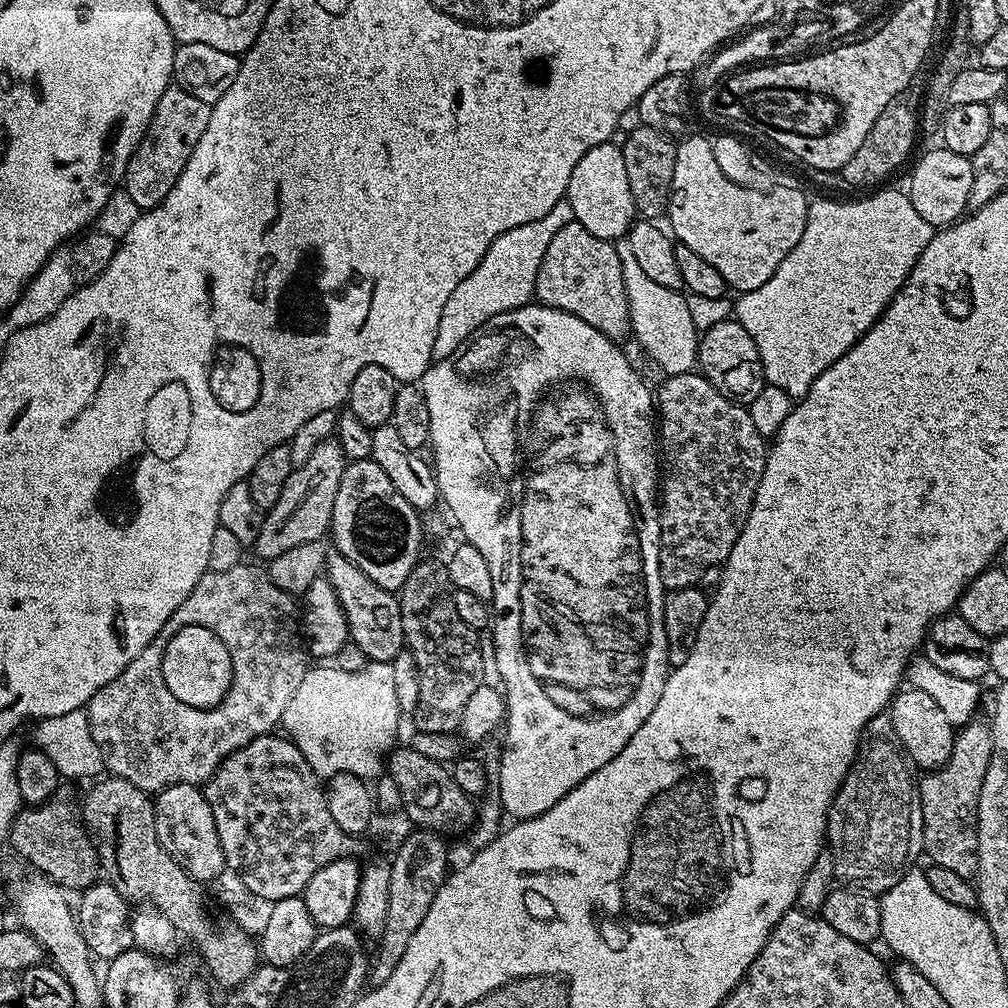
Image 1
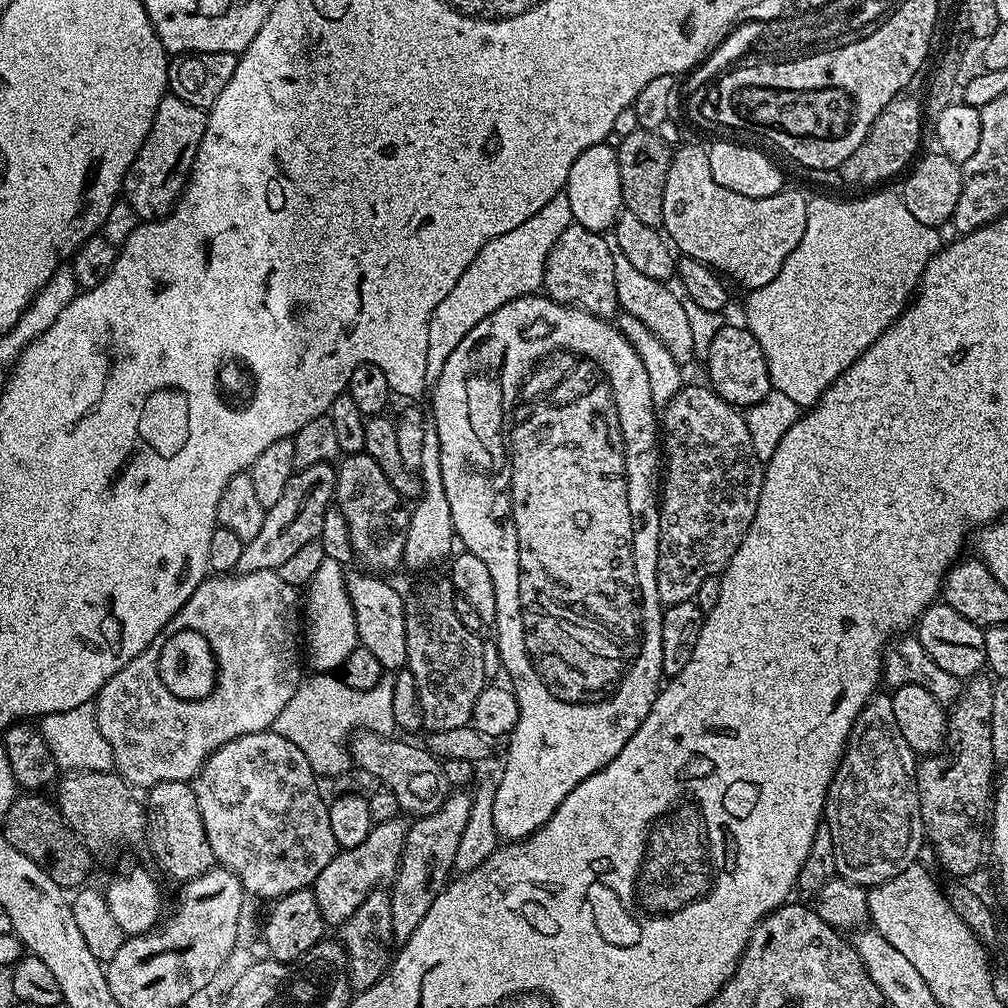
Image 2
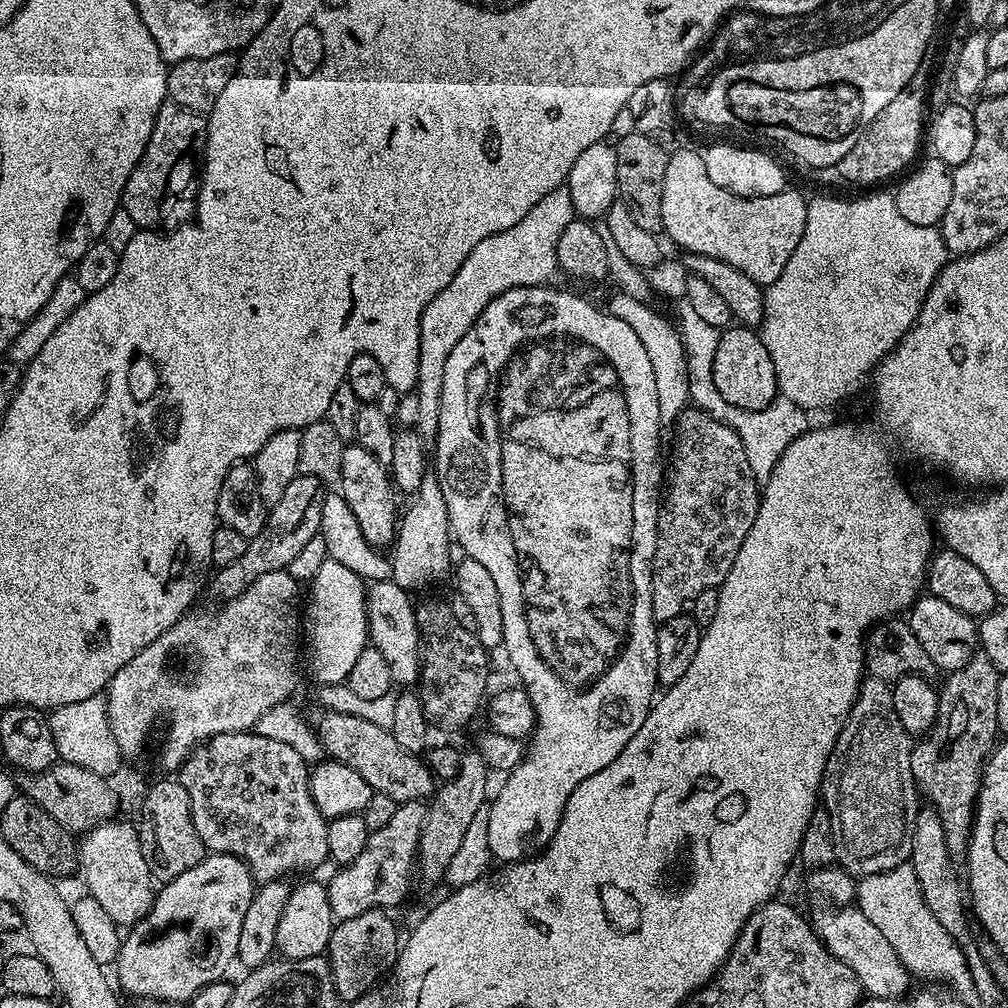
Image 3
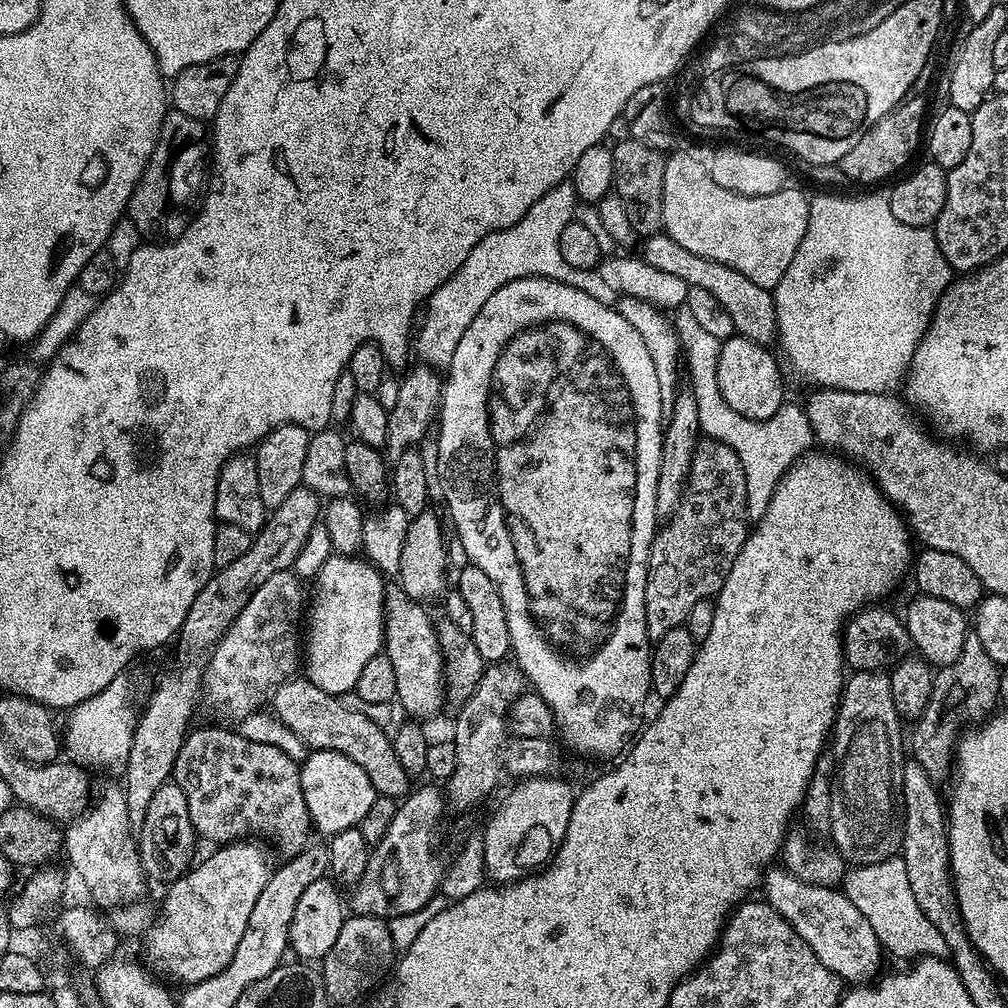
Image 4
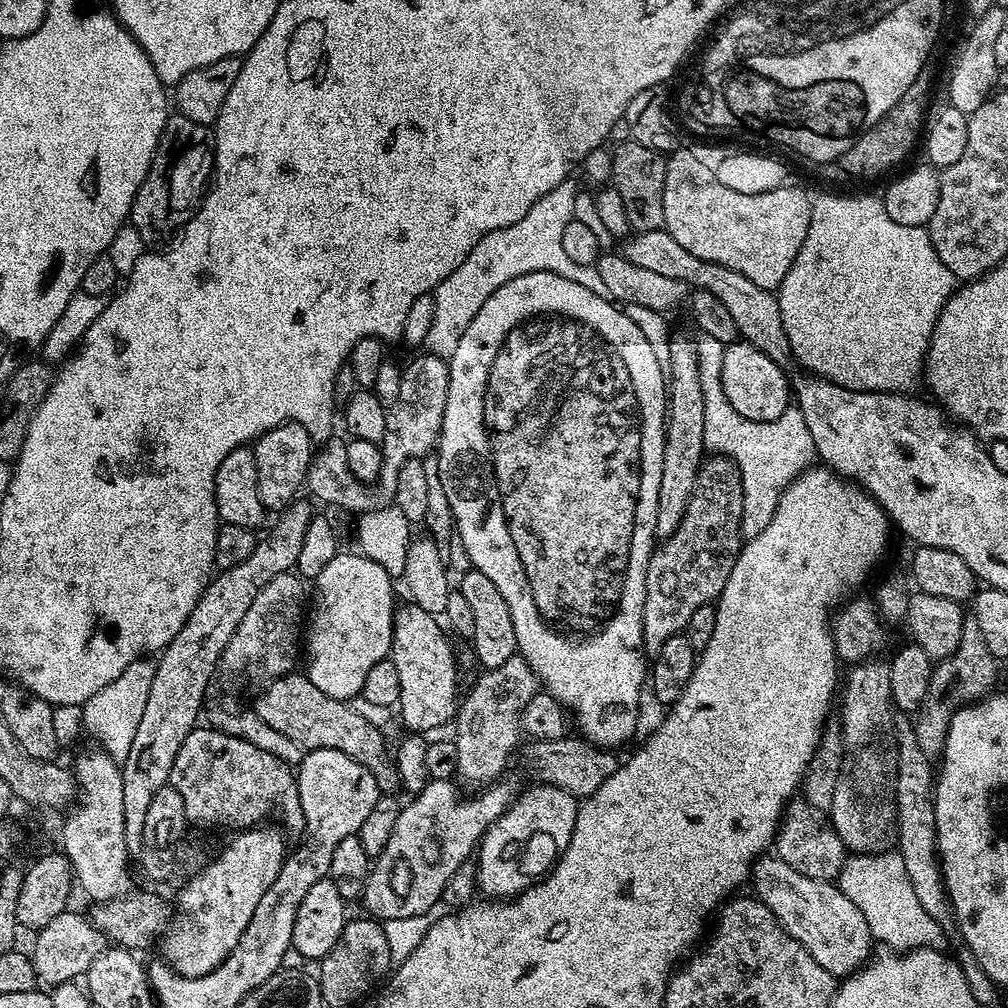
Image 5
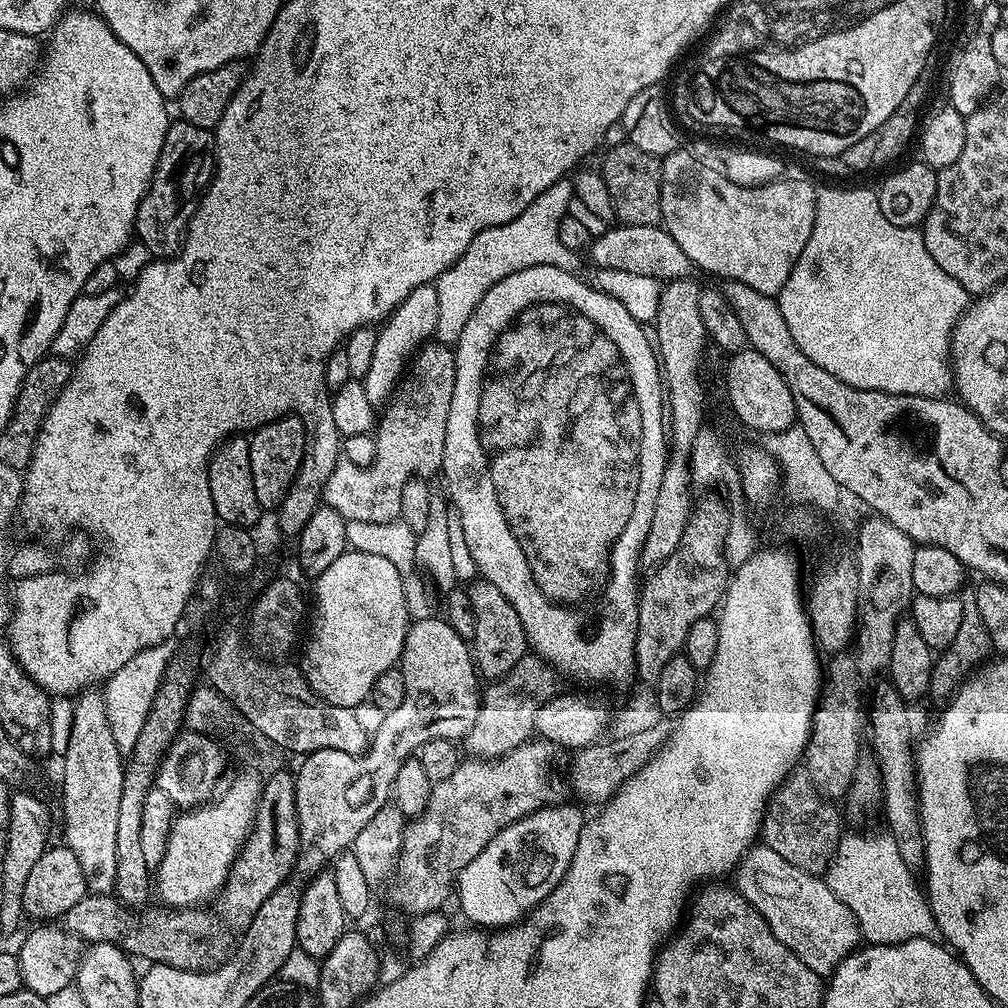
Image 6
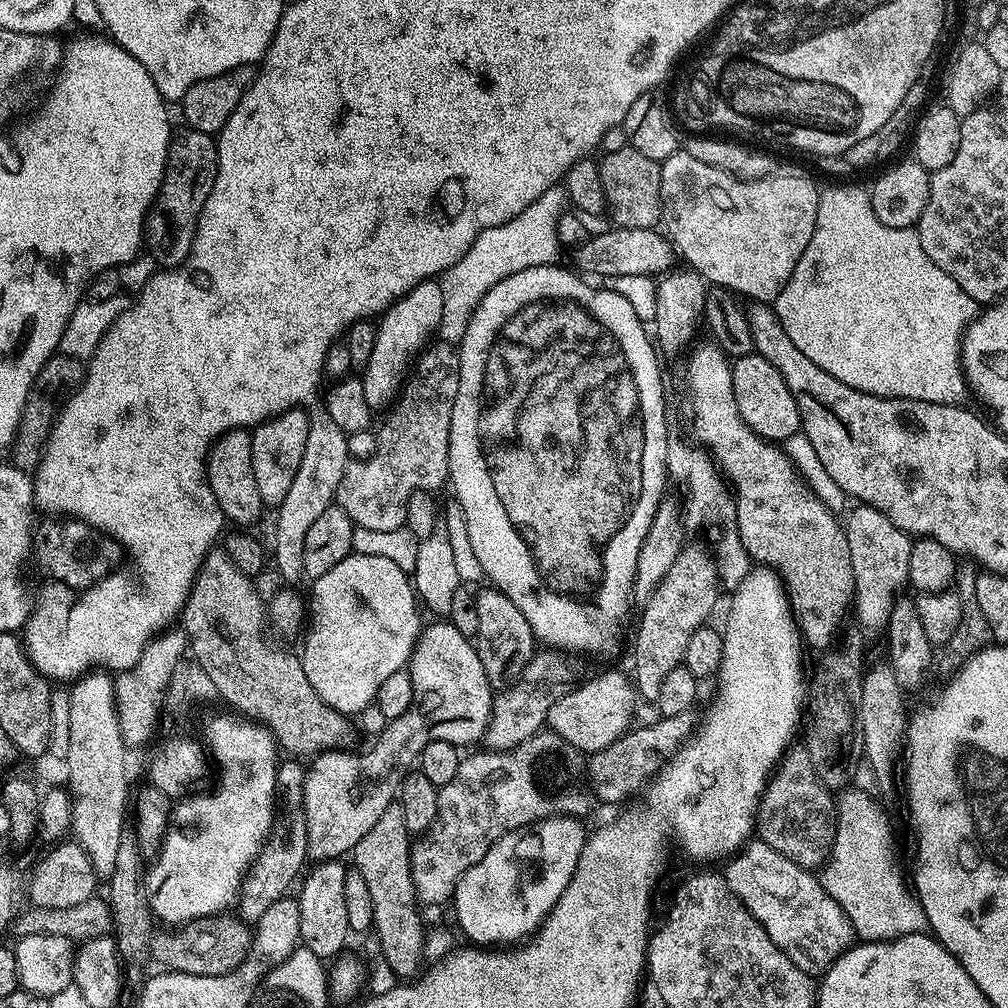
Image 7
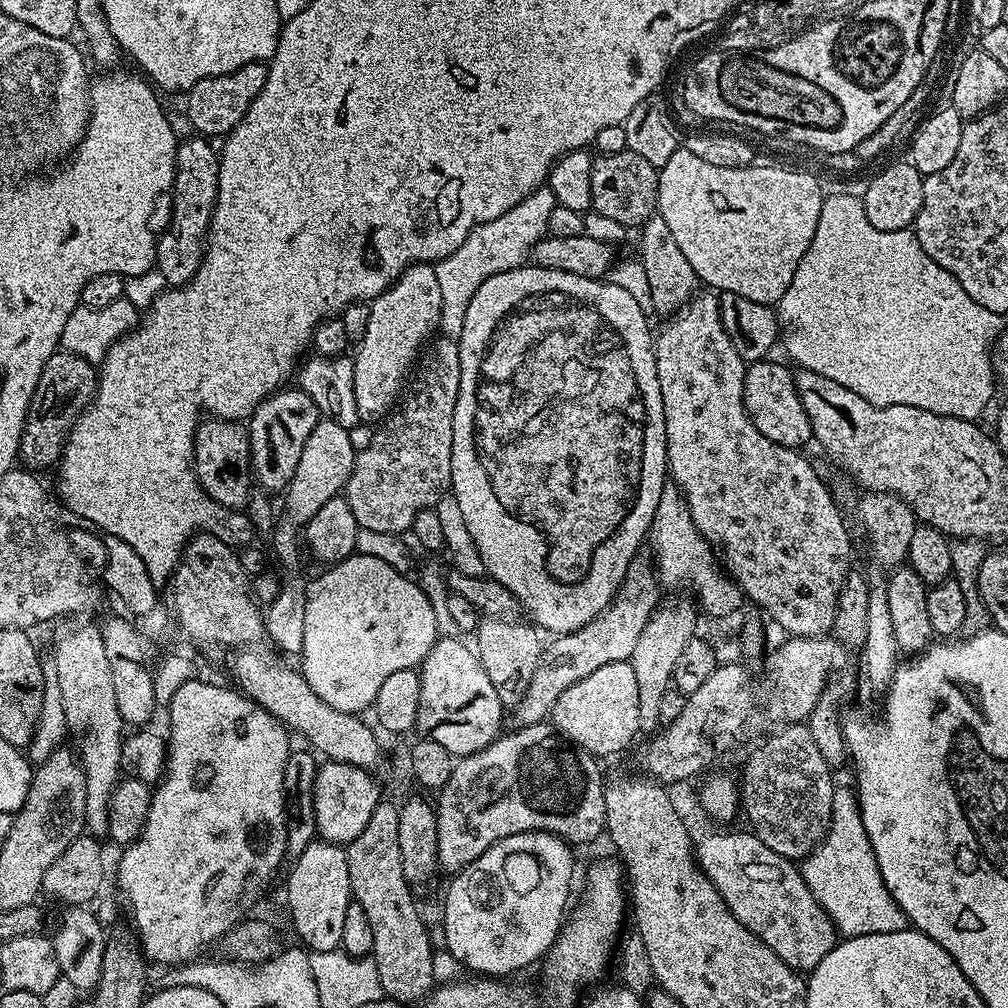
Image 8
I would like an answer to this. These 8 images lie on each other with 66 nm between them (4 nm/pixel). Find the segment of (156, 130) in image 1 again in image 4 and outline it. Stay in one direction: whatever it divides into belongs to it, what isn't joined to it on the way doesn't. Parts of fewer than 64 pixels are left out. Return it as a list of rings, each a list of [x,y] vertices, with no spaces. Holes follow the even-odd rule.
[[[175,110],[165,111],[154,154],[150,154],[150,162],[128,199],[126,209],[127,219],[138,226],[141,237],[152,242],[171,242],[188,229],[206,184],[209,164],[210,132],[205,121]]]

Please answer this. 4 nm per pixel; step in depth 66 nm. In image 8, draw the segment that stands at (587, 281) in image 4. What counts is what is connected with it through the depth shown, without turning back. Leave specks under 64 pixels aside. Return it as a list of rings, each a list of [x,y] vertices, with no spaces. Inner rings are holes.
[[[548,187],[535,188],[518,206],[506,210],[502,218],[494,218],[494,222],[482,222],[470,230],[466,242],[454,250],[445,260],[435,261],[438,274],[438,286],[442,293],[442,310],[440,311],[439,331],[451,340],[459,341],[462,334],[462,322],[466,322],[466,306],[470,306],[470,298],[486,282],[486,278],[494,278],[494,274],[502,274],[506,270],[525,267],[531,257],[532,247],[548,235],[550,214],[554,214],[557,203],[554,194]]]

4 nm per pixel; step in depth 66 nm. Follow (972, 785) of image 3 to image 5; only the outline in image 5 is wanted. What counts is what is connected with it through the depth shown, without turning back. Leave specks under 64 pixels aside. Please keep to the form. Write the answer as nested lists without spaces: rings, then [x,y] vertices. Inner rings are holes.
[[[965,615],[962,642],[958,642],[958,650],[954,650],[954,654],[950,654],[933,667],[930,690],[926,690],[924,706],[914,720],[916,741],[925,756],[935,758],[943,753],[954,713],[985,699],[997,687],[996,667],[998,661],[986,647],[986,641],[982,639],[982,630],[978,630],[978,622],[972,615]]]

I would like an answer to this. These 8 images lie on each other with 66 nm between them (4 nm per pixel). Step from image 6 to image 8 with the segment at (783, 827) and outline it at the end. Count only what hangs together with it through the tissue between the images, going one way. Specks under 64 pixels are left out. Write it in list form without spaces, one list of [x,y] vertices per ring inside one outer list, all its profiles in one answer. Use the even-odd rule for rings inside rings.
[[[797,722],[777,727],[771,734],[765,735],[755,745],[756,749],[748,756],[744,764],[744,788],[742,784],[742,812],[748,815],[751,831],[774,854],[782,854],[793,862],[803,861],[819,844],[824,841],[828,827],[832,821],[832,793],[834,783],[828,777],[830,766],[822,758],[818,746],[814,742],[814,734],[810,734],[807,723]]]

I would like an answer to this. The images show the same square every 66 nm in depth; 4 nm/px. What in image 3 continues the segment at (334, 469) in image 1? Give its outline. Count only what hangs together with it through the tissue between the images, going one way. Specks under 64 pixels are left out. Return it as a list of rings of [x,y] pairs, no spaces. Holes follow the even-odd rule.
[[[296,476],[290,486],[286,486],[286,491],[282,493],[282,502],[271,505],[268,509],[268,521],[262,530],[248,542],[246,554],[238,558],[238,562],[230,562],[230,566],[219,569],[211,577],[210,588],[216,596],[221,596],[221,601],[233,600],[238,594],[242,594],[262,574],[271,572],[282,572],[288,569],[290,562],[314,538],[320,531],[319,519],[322,518],[322,504],[325,493],[322,489],[322,481],[313,476]]]

